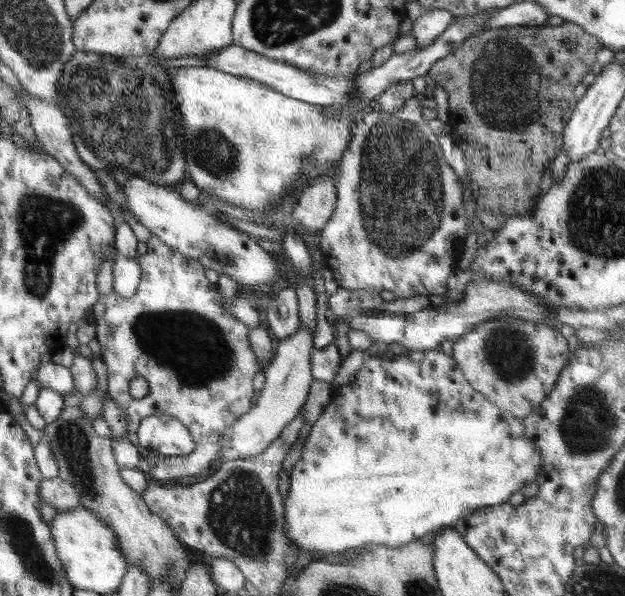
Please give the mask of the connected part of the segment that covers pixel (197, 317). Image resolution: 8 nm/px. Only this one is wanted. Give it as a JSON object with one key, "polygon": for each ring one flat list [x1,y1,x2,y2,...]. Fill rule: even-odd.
{"polygon":[[153,234,146,243,148,246,146,255,138,255,136,257,141,269,141,280,139,284,137,284,134,294,127,298,127,296,115,292,115,290,113,290,113,292,101,293,97,305,105,307,105,312,98,320,95,319,93,324,95,324,95,334,97,334,97,339,101,346,102,361,105,363,105,366,107,366,108,396,115,398,115,402,117,402,117,405,126,415,127,438,130,442,137,449,141,449,136,434,137,428,139,427,139,422,151,414,169,414,170,416,176,417,182,424,185,424,185,427,189,429,189,433,192,435,193,441,195,442,195,449,190,454,164,456,152,452,144,452,150,464,149,473,147,475,148,478,161,484,167,484,168,482,173,482,173,480,175,480,176,483,177,480,195,478,195,476,199,476,199,474,209,474,213,471,215,464,219,460,218,453,222,450,220,446,221,436,224,435,227,428,230,428,243,414,247,414,247,411,254,406,254,394,256,394,257,391,253,389,253,377,257,372,263,369,265,364,257,358,257,355,255,355,253,349,251,349,251,343,249,343,249,328,241,320,237,319,235,315,229,313,227,308,223,307,223,303,221,303,222,294,218,291,217,284,211,283,207,277,205,277,206,268,198,260,185,256,173,247,167,246,159,237],[137,376,143,376,149,386,149,392,143,398,139,399,129,395,129,382,131,382,133,378,137,378]]}

